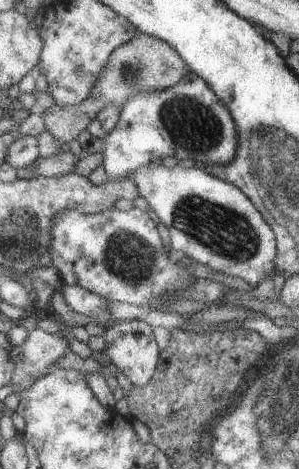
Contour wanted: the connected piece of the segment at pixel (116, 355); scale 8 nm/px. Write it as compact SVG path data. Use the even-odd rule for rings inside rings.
M123 320L107 326L102 336L106 340L105 351L109 354L112 363L134 386L143 387L152 379L161 352L153 335L153 328L148 323L141 320Z

